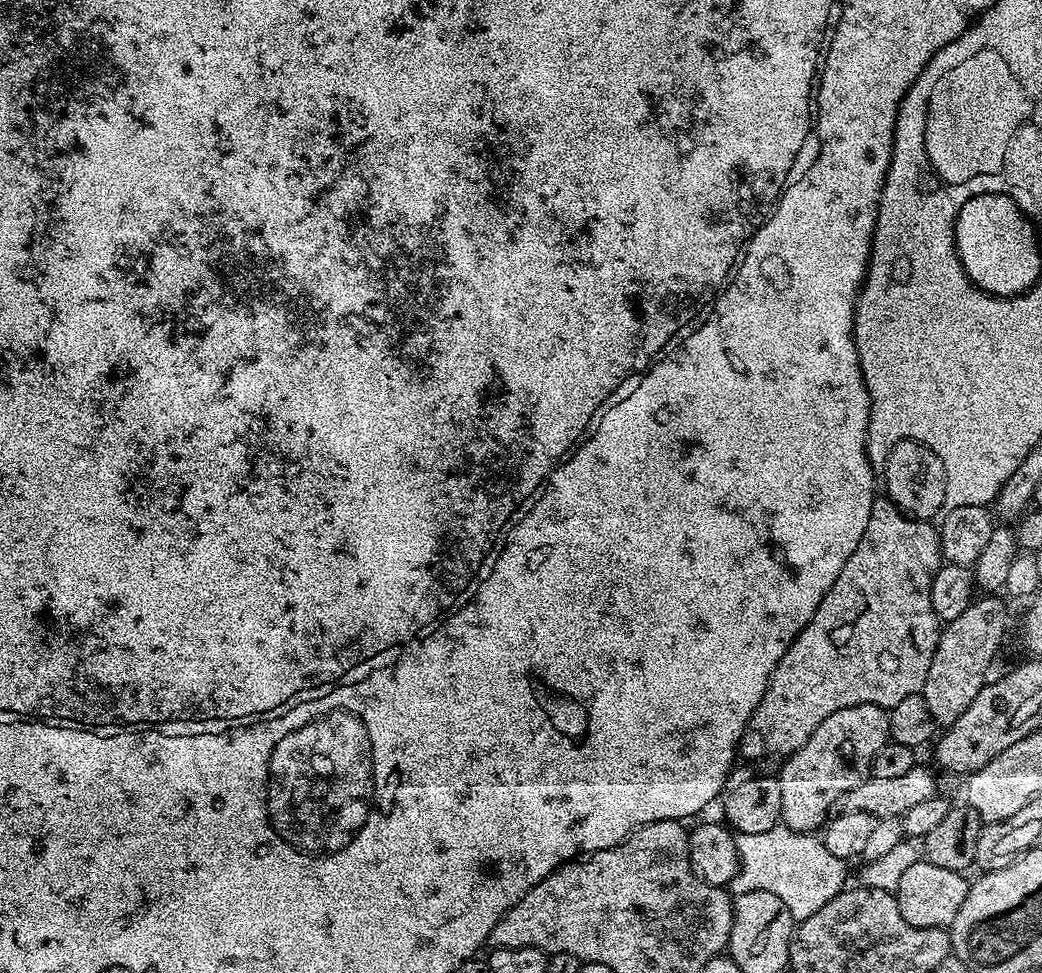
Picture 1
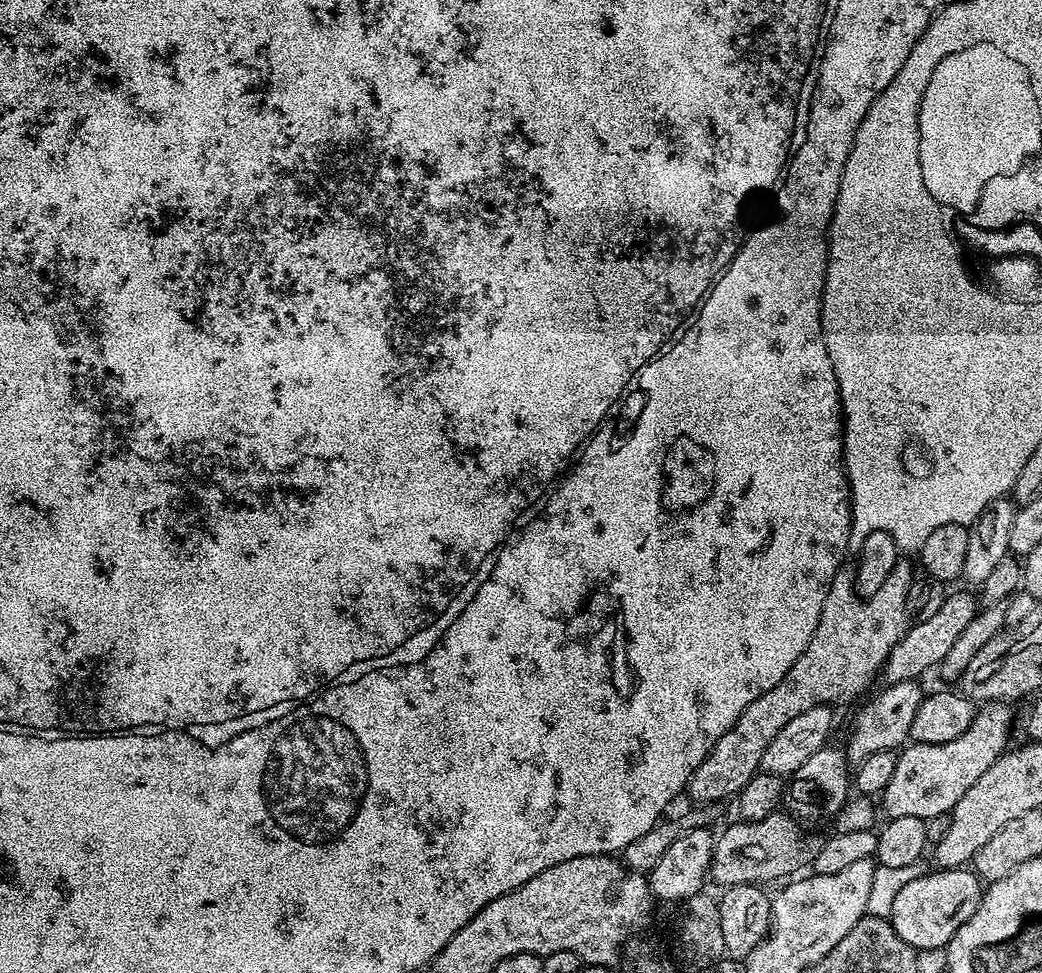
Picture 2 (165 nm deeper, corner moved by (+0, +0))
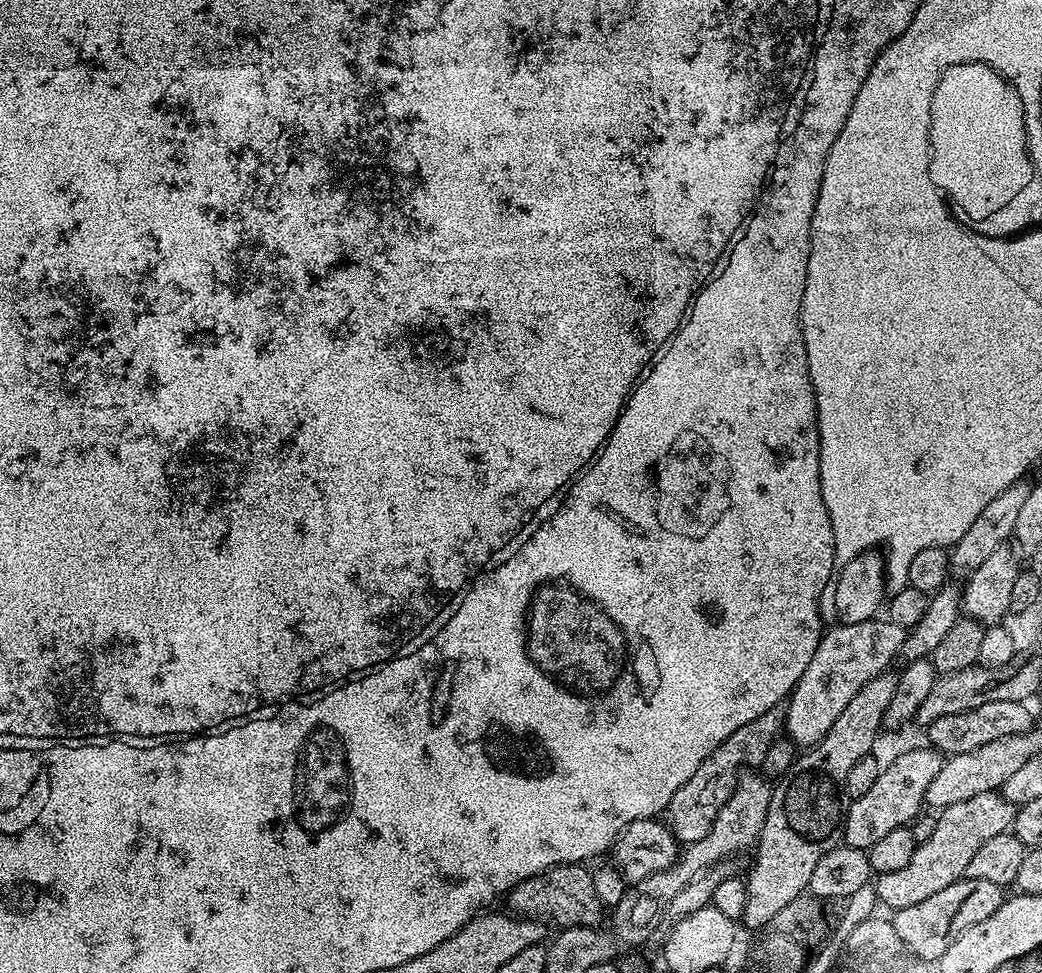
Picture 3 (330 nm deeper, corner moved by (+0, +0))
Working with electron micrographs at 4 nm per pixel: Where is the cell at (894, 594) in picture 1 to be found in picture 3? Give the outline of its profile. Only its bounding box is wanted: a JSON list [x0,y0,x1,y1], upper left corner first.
[666,704,785,845]

